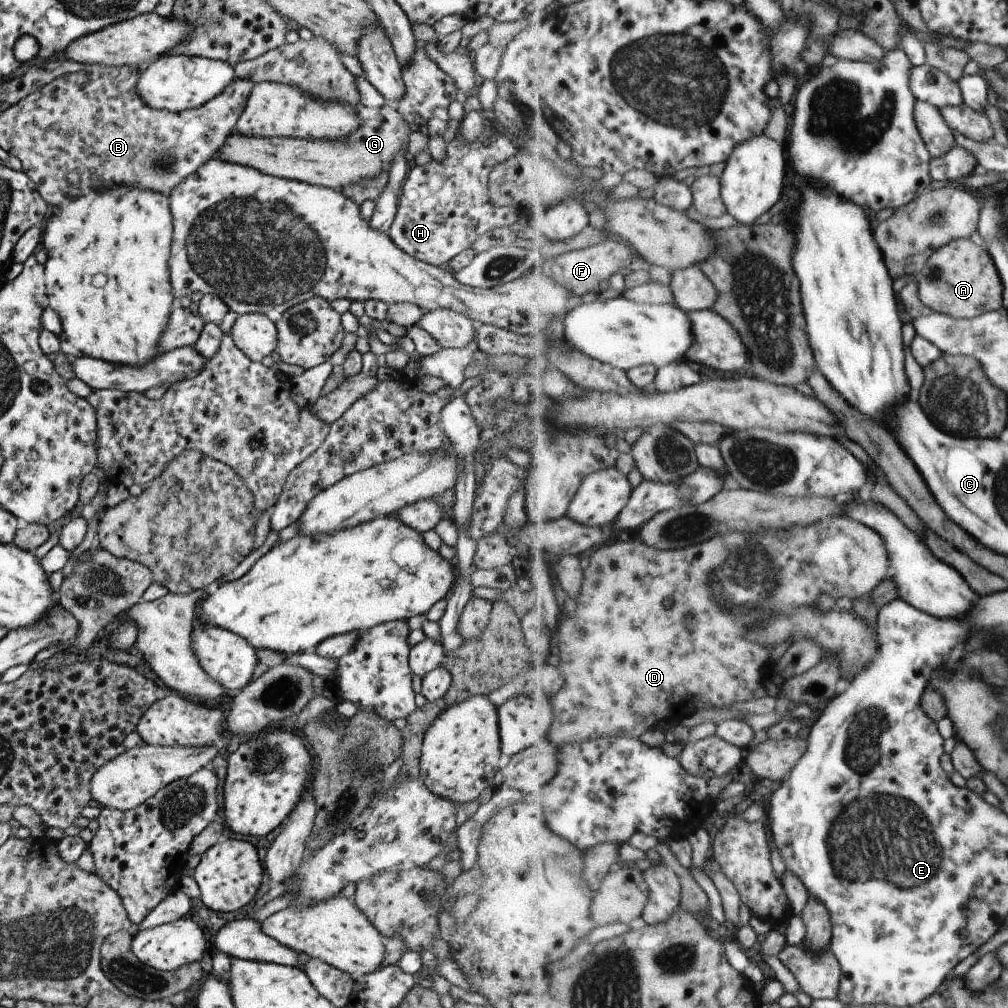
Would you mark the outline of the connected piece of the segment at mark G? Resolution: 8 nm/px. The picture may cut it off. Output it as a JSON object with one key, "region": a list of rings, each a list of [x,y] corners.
{"region":[[[385,103],[375,118],[362,120],[361,126],[355,132],[341,140],[245,138],[233,133],[225,146],[217,152],[216,158],[278,178],[340,190],[343,186],[353,186],[355,182],[365,182],[377,178],[379,174],[389,173],[391,162],[397,156],[409,159],[408,133],[407,122],[394,110],[392,104]]]}

